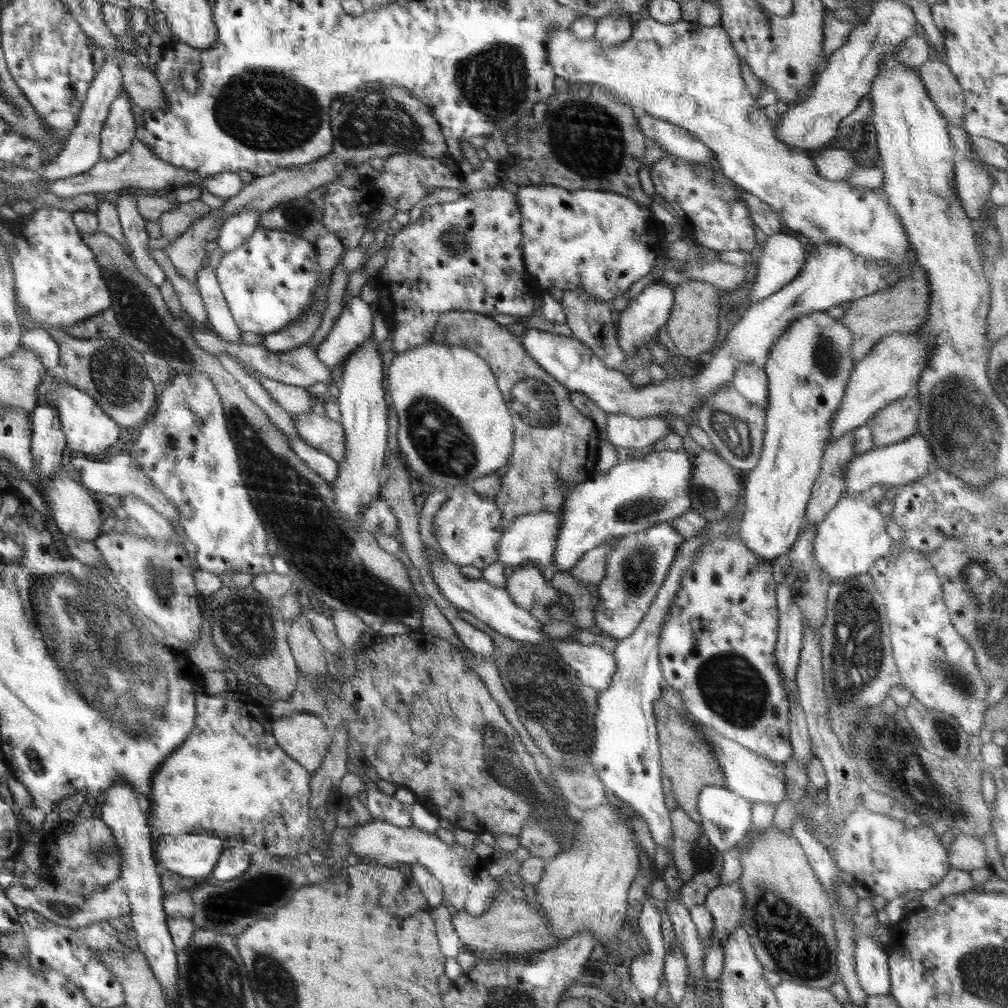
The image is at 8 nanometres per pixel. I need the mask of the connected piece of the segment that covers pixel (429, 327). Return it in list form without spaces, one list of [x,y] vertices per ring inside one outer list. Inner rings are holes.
[[[498,187],[486,190],[476,190],[458,198],[453,202],[436,203],[428,207],[421,207],[414,213],[413,220],[406,226],[402,226],[396,232],[392,232],[392,244],[390,244],[388,252],[388,260],[384,269],[375,277],[375,283],[378,288],[378,307],[381,314],[384,316],[389,334],[392,336],[392,352],[400,354],[422,346],[422,344],[432,340],[431,334],[434,327],[438,324],[439,316],[451,311],[473,311],[491,317],[491,315],[509,313],[514,316],[528,316],[532,311],[536,310],[533,286],[537,283],[533,280],[524,267],[522,257],[522,234],[521,234],[521,216],[518,201],[516,201],[516,194],[513,191],[503,190]]]

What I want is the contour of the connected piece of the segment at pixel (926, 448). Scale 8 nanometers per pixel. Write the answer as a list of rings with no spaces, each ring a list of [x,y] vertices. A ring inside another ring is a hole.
[[[917,433],[903,441],[882,447],[875,447],[869,452],[857,455],[856,458],[844,468],[844,495],[856,495],[867,491],[876,484],[889,485],[891,488],[903,486],[926,476],[930,470],[935,469],[934,451],[928,439]]]

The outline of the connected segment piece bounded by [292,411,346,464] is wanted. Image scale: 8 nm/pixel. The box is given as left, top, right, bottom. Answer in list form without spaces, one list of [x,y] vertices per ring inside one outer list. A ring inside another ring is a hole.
[[[312,411],[294,415],[292,418],[296,432],[302,439],[312,448],[328,454],[340,464],[340,461],[344,459],[344,449],[346,449],[346,436],[341,423]]]

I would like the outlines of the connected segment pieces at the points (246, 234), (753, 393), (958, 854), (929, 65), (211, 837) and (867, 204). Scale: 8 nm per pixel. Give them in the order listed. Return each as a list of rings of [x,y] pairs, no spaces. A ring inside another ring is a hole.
[[[246,209],[228,217],[219,229],[218,245],[225,254],[241,246],[259,228],[260,211]]]
[[[741,364],[735,369],[732,379],[733,387],[754,405],[768,409],[768,379],[766,372],[756,364]]]
[[[956,833],[949,849],[950,866],[960,870],[972,871],[987,866],[986,848],[978,837]]]
[[[931,57],[918,67],[928,96],[947,123],[963,126],[965,96],[956,76],[942,58]]]
[[[212,832],[161,835],[155,844],[160,869],[199,880],[208,876],[218,862],[224,839]]]
[[[650,17],[636,22],[630,38],[612,48],[598,48],[594,38],[578,40],[569,29],[552,30],[546,48],[557,76],[570,82],[602,85],[610,91],[612,98],[638,112],[689,130],[712,149],[722,174],[778,212],[785,230],[791,234],[804,235],[816,245],[844,244],[845,248],[850,248],[857,256],[873,264],[888,262],[901,274],[898,280],[911,274],[914,264],[905,262],[910,248],[907,235],[880,188],[854,188],[844,181],[826,180],[820,176],[808,154],[776,138],[772,123],[744,84],[732,40],[720,25],[702,28],[697,21],[688,23],[682,18],[679,22],[664,24]]]

